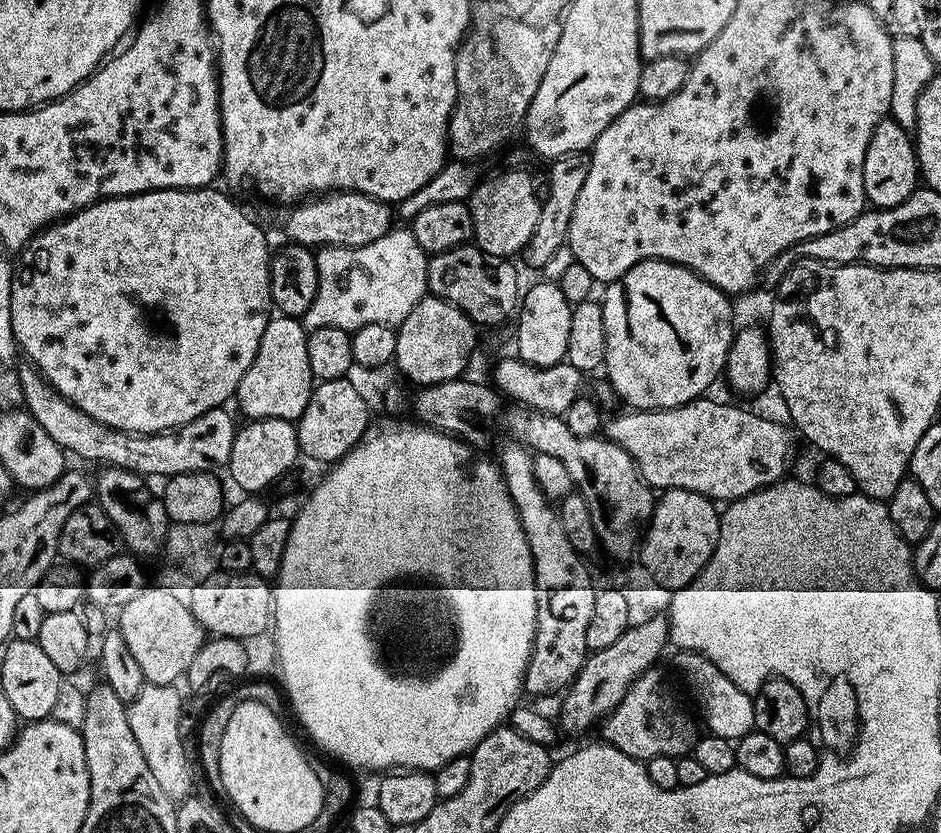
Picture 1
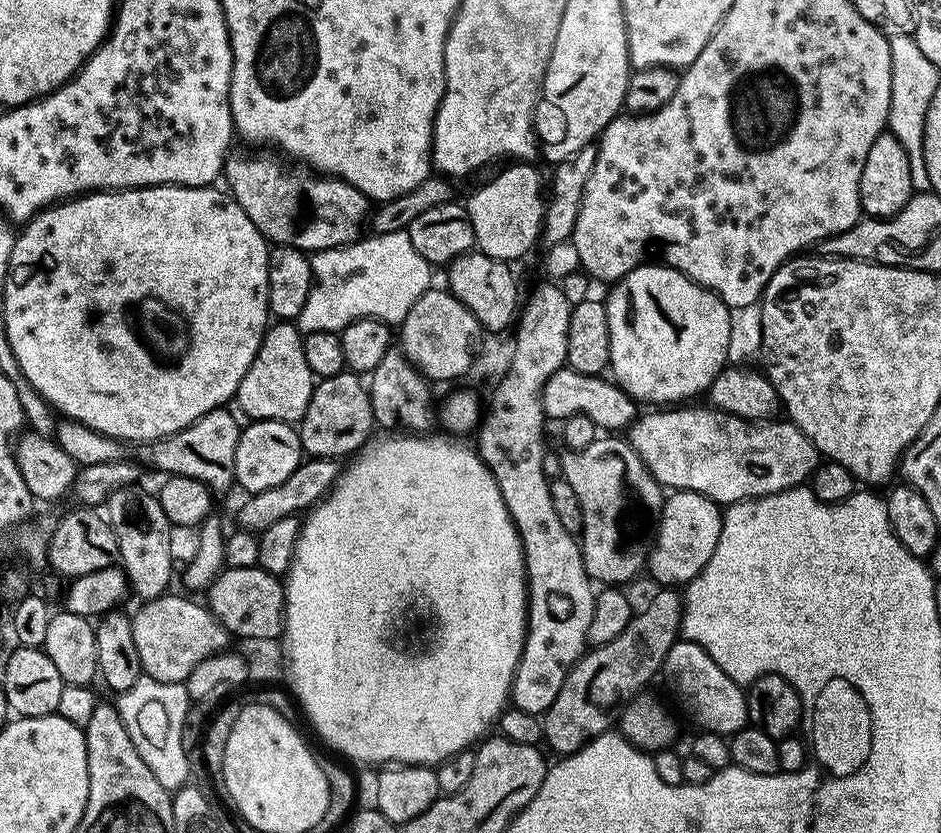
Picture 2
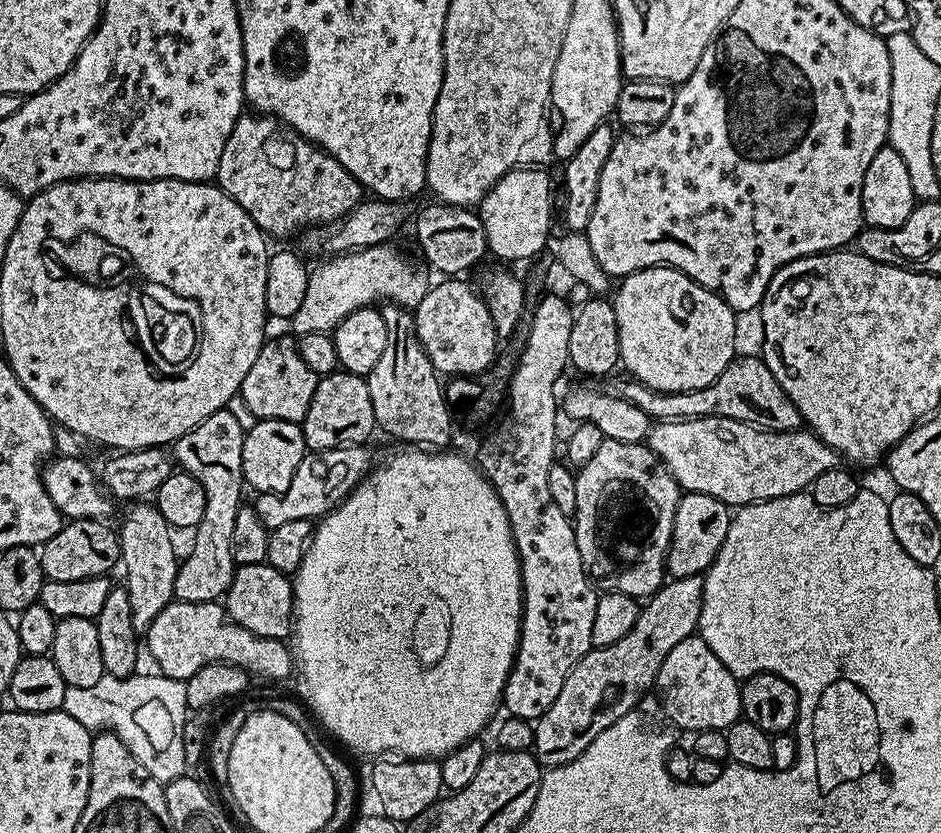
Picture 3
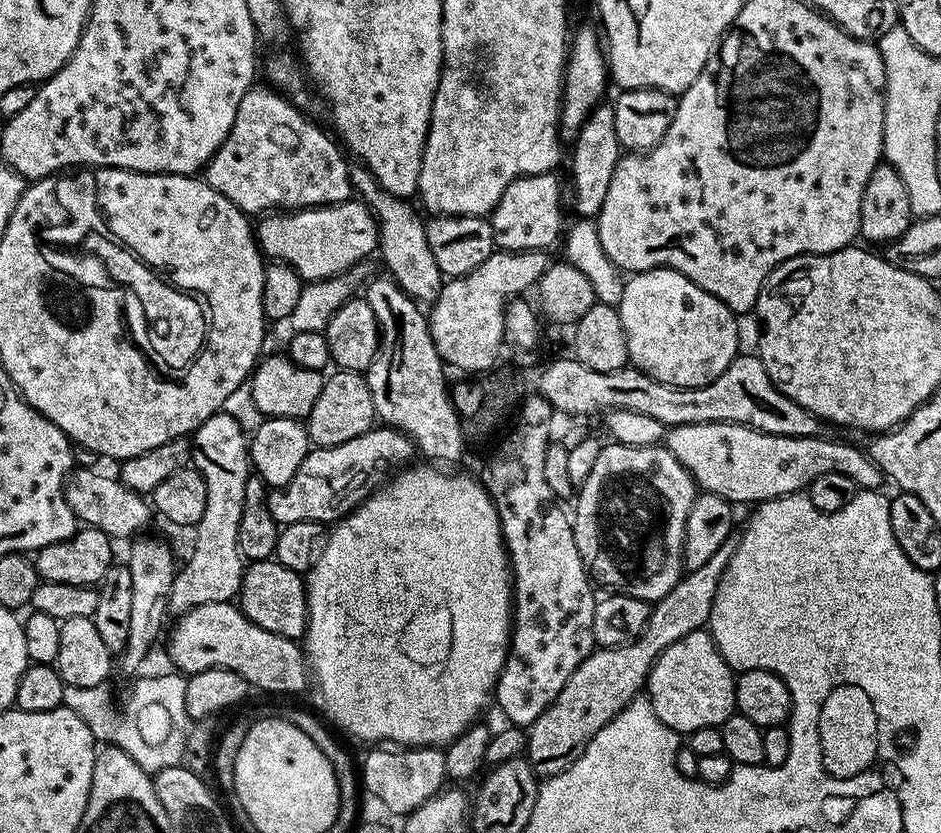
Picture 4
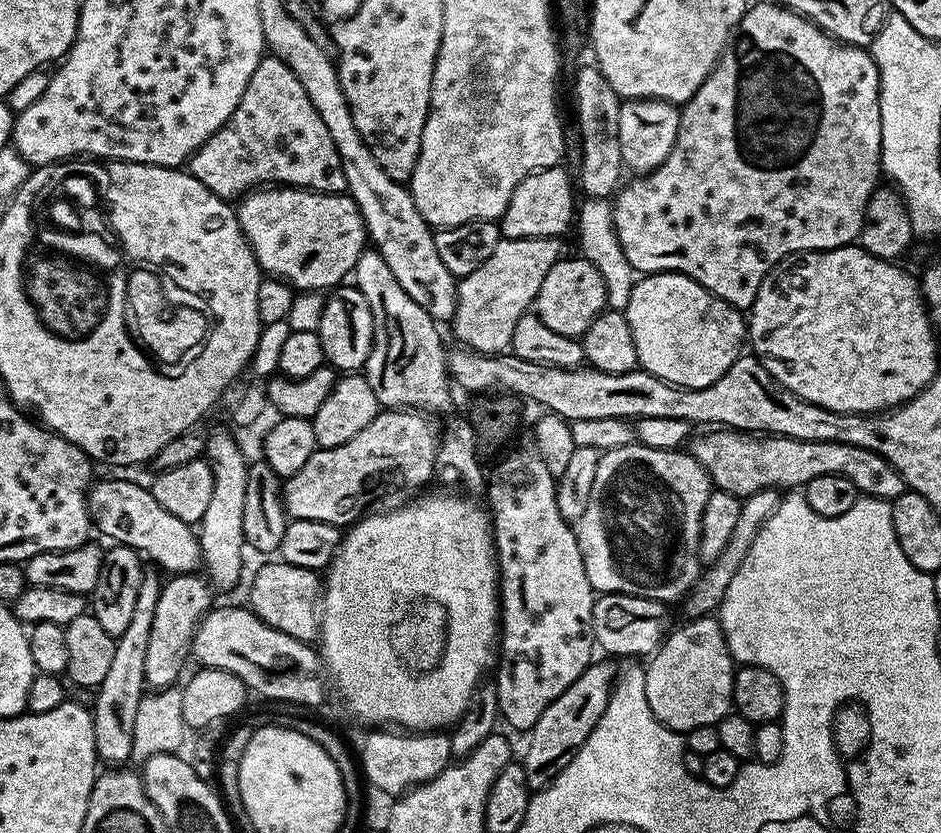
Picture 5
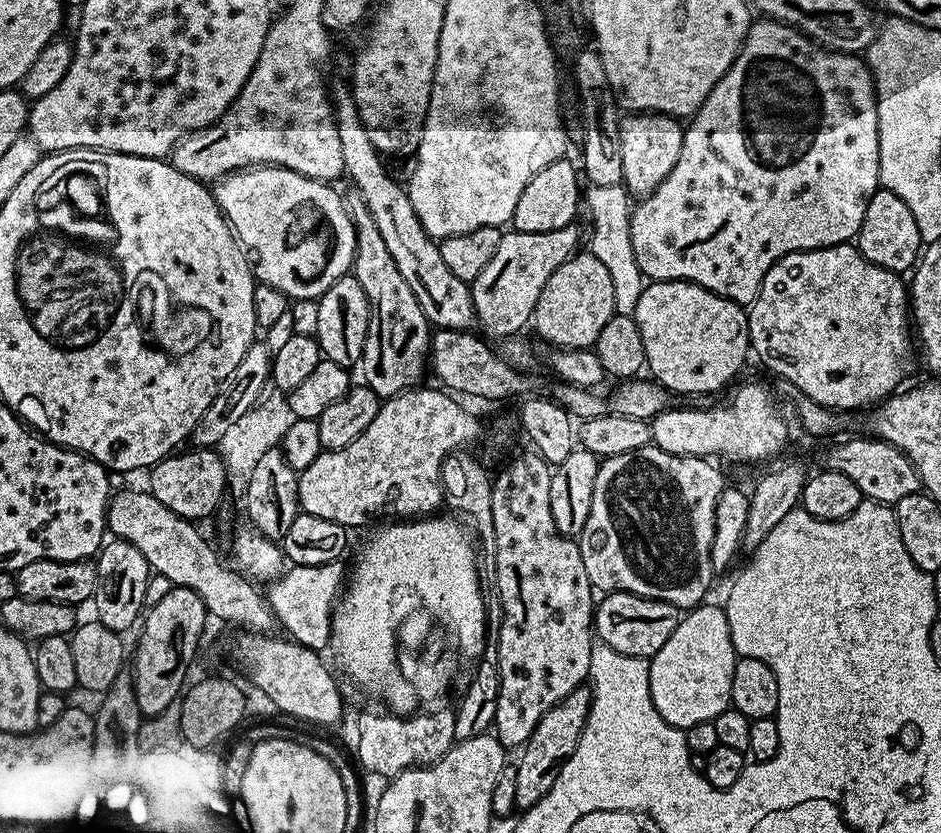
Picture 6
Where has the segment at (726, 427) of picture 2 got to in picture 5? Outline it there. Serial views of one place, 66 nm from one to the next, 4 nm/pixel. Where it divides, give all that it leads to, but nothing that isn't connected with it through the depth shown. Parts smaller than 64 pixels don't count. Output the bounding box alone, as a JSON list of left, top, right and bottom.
[690,430,906,502]

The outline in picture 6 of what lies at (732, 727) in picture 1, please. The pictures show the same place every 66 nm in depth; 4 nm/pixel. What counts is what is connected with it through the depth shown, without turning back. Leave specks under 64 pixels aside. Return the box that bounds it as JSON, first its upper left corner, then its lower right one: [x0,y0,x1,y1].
[648,602,738,730]

